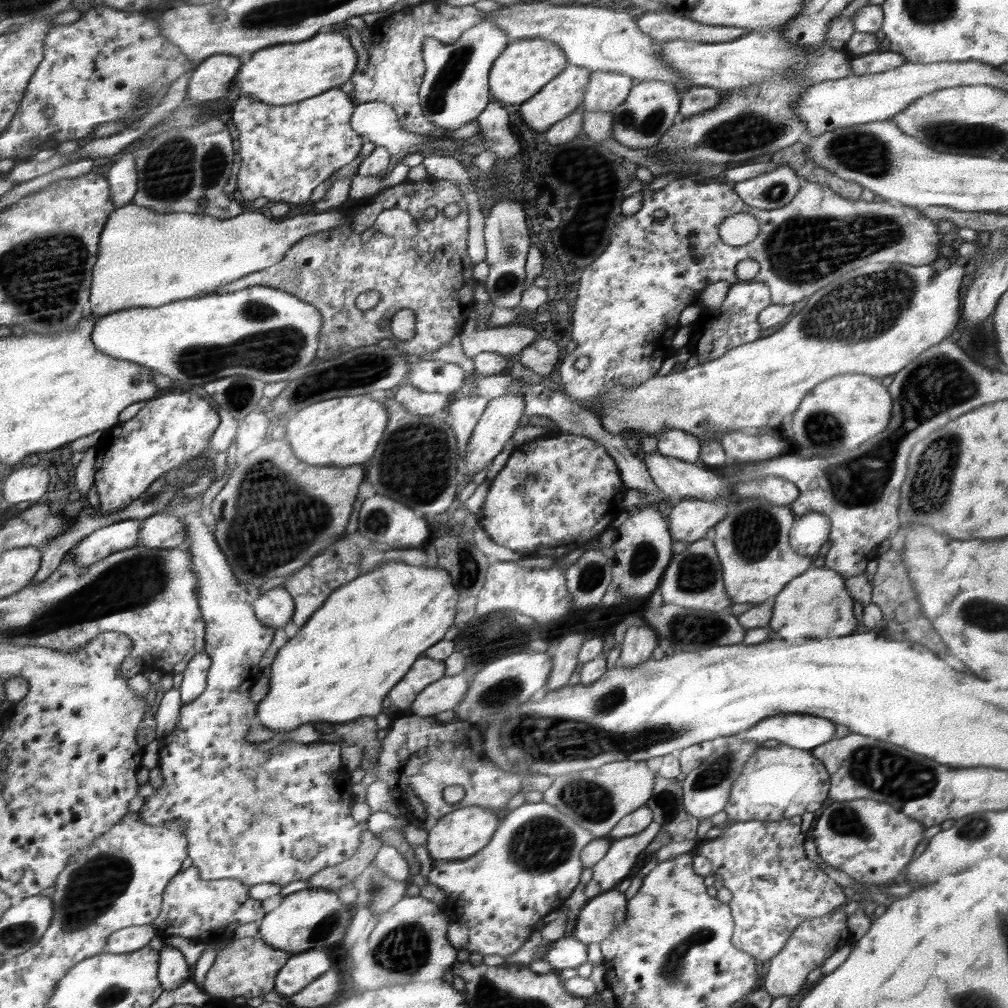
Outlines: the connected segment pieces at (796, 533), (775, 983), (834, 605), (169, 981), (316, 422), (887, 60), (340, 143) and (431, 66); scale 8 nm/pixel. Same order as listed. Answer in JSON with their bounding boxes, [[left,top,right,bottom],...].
[[790,512,831,555],[762,907,855,1000],[768,563,856,641],[160,944,192,991],[283,394,388,466],[852,50,908,75],[234,87,362,204],[419,14,510,131]]

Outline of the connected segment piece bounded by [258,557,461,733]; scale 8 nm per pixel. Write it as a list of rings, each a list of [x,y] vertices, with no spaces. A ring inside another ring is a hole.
[[[388,558],[382,565],[377,566],[374,570],[366,574],[360,574],[358,578],[347,582],[346,585],[339,586],[332,593],[332,598],[328,599],[328,606],[324,606],[324,610],[320,610],[320,614],[316,614],[316,618],[312,618],[312,622],[308,622],[308,626],[301,626],[300,632],[294,638],[288,639],[286,644],[282,646],[270,668],[269,690],[266,696],[260,700],[259,704],[259,722],[268,730],[273,732],[290,732],[311,722],[320,726],[320,724],[328,724],[330,722],[346,722],[355,721],[360,717],[376,717],[382,712],[382,700],[386,699],[386,694],[391,692],[396,684],[403,680],[411,670],[411,666],[415,664],[416,659],[424,650],[430,649],[432,645],[436,645],[442,641],[442,636],[446,634],[446,630],[454,624],[454,614],[456,614],[456,604],[460,600],[460,594],[456,586],[450,580],[448,572],[438,567],[428,567],[424,562],[419,562],[417,566],[410,565],[402,559]]]

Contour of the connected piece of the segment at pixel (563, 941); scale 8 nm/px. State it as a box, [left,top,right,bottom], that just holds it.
[528,936,587,974]

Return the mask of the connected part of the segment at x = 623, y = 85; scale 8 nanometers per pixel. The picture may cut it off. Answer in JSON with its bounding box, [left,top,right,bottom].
[582,71,634,112]

